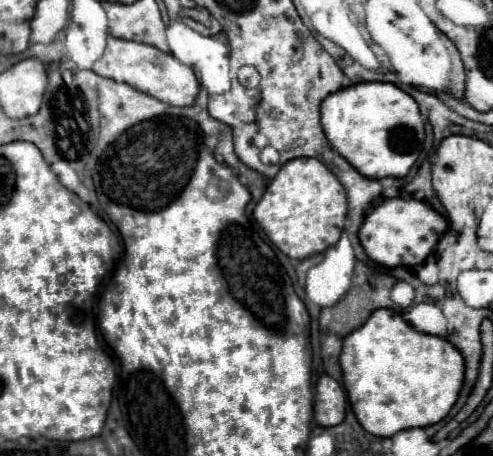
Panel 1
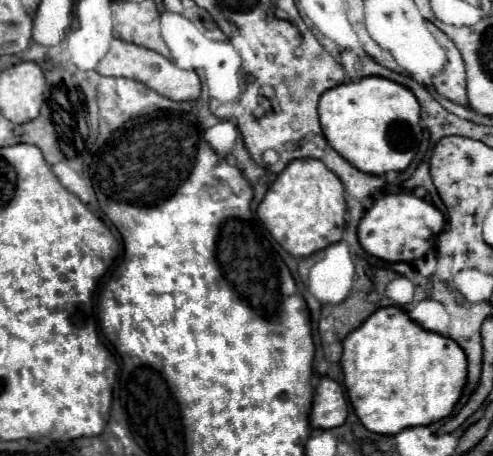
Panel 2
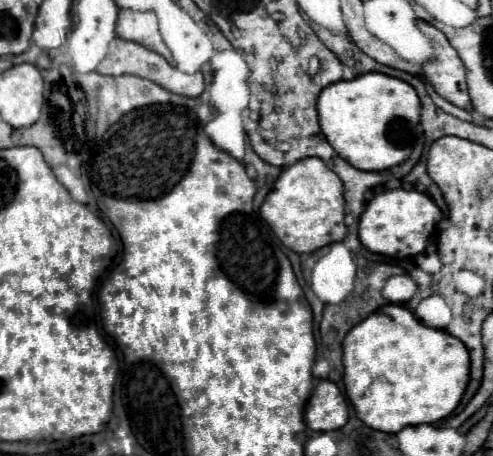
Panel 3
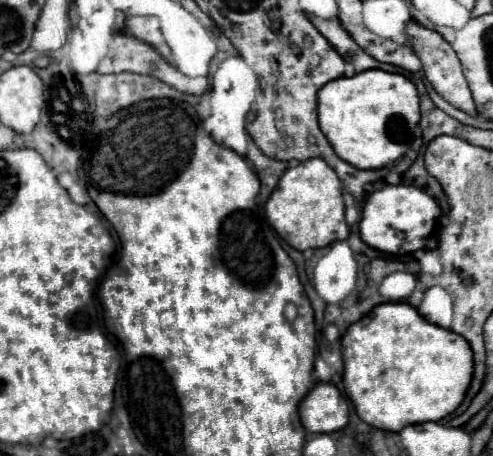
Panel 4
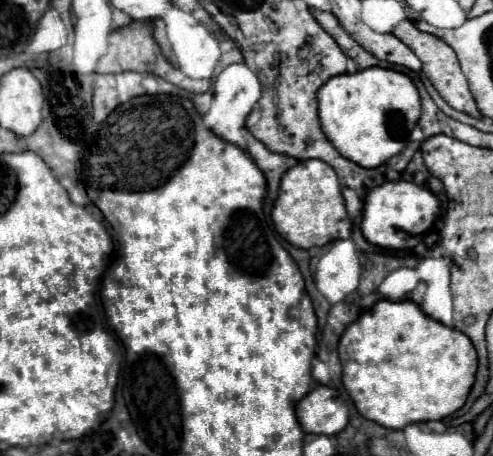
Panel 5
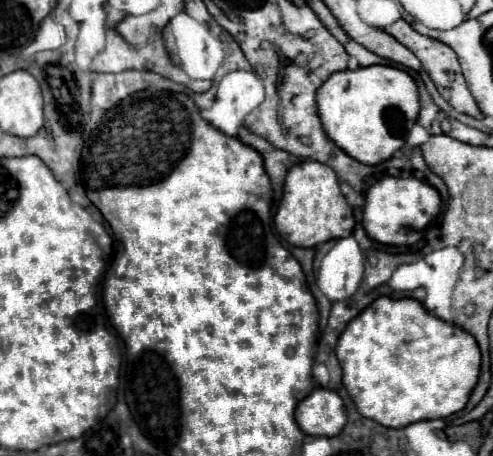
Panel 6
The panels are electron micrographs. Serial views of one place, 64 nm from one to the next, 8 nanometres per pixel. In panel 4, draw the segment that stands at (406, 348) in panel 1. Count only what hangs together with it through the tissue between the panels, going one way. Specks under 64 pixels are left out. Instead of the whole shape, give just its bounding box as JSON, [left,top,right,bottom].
[342,302,474,432]

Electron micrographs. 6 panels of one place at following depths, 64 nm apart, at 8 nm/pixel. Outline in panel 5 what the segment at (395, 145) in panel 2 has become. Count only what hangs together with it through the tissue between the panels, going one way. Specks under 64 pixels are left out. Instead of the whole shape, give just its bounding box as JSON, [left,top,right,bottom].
[316,66,420,168]

